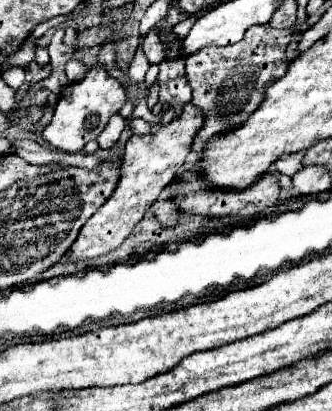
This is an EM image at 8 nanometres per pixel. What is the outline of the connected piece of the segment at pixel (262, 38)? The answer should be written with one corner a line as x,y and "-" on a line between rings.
308,21
290,29
274,29
268,23
257,24
249,27
244,39
236,45
204,47
186,57
186,77
194,91
192,103
200,107
206,117
204,129
200,129
200,133
196,135
192,147
194,153
200,155
212,135
236,129
242,121
248,119
248,115
252,115
260,107
266,87
284,77
288,71
290,63
286,57
286,49
292,41
292,33
304,33
308,27

